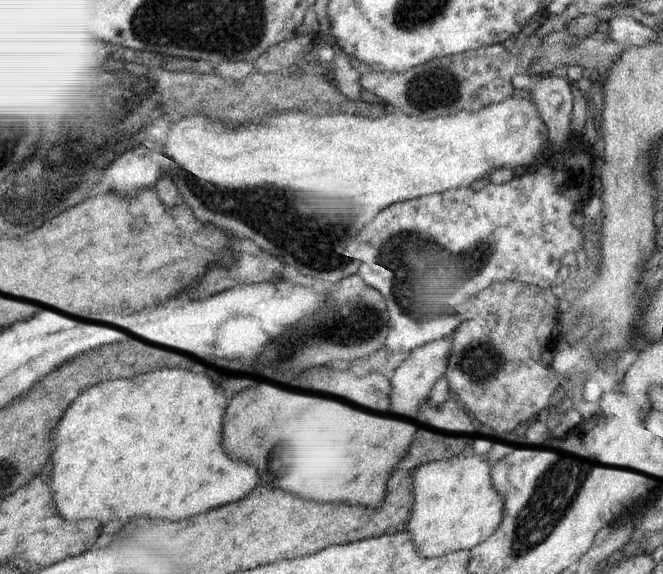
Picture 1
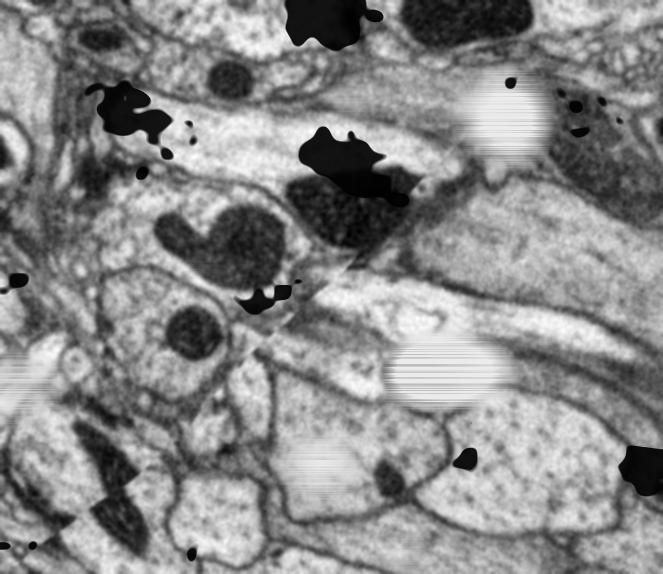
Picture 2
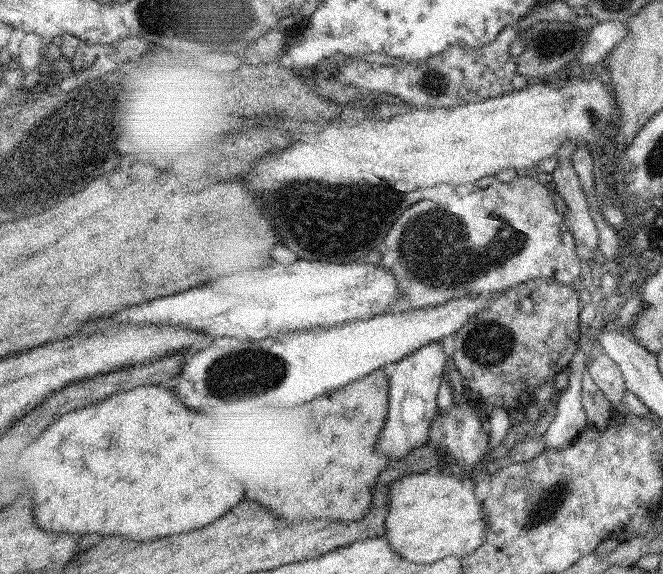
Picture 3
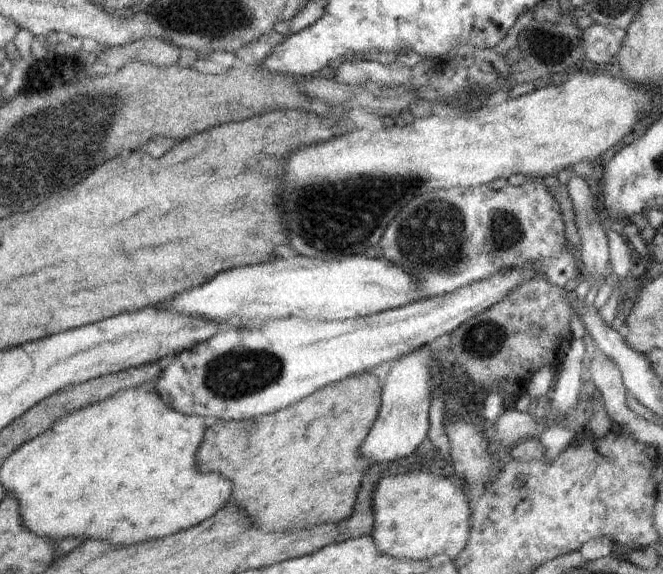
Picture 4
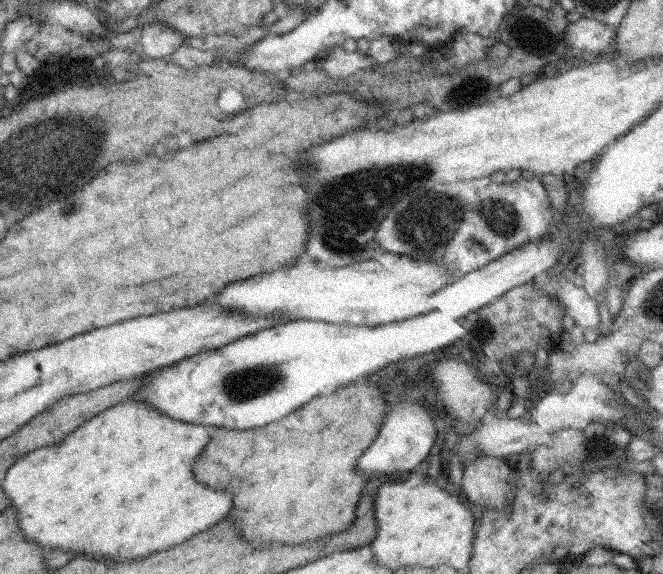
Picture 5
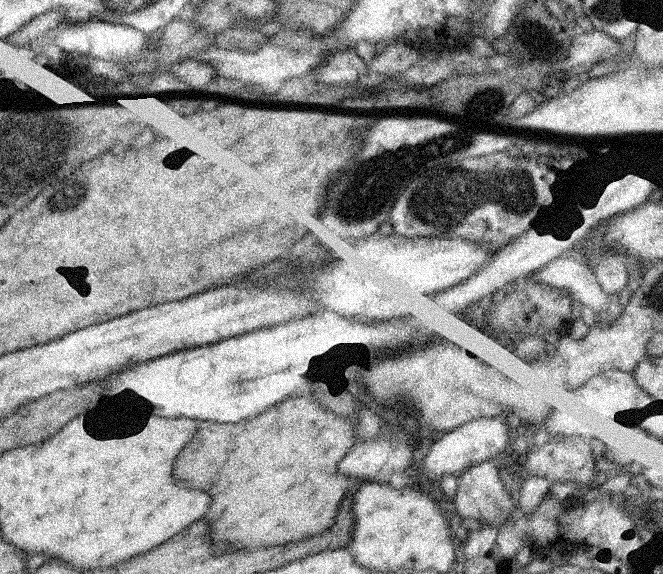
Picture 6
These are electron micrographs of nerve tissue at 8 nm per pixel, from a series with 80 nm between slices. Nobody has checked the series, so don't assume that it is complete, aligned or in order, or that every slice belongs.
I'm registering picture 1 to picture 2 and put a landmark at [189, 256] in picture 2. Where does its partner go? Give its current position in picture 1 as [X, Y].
[470, 271]

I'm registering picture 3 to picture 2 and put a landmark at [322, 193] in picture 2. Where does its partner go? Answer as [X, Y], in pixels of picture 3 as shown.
[356, 204]

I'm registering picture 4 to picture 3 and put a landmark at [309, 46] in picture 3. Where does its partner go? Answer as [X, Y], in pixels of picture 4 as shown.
[316, 49]

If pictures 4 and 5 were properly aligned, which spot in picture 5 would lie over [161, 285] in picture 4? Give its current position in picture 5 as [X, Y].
[167, 291]

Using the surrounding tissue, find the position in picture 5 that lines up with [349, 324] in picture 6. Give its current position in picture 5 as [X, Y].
[359, 332]

